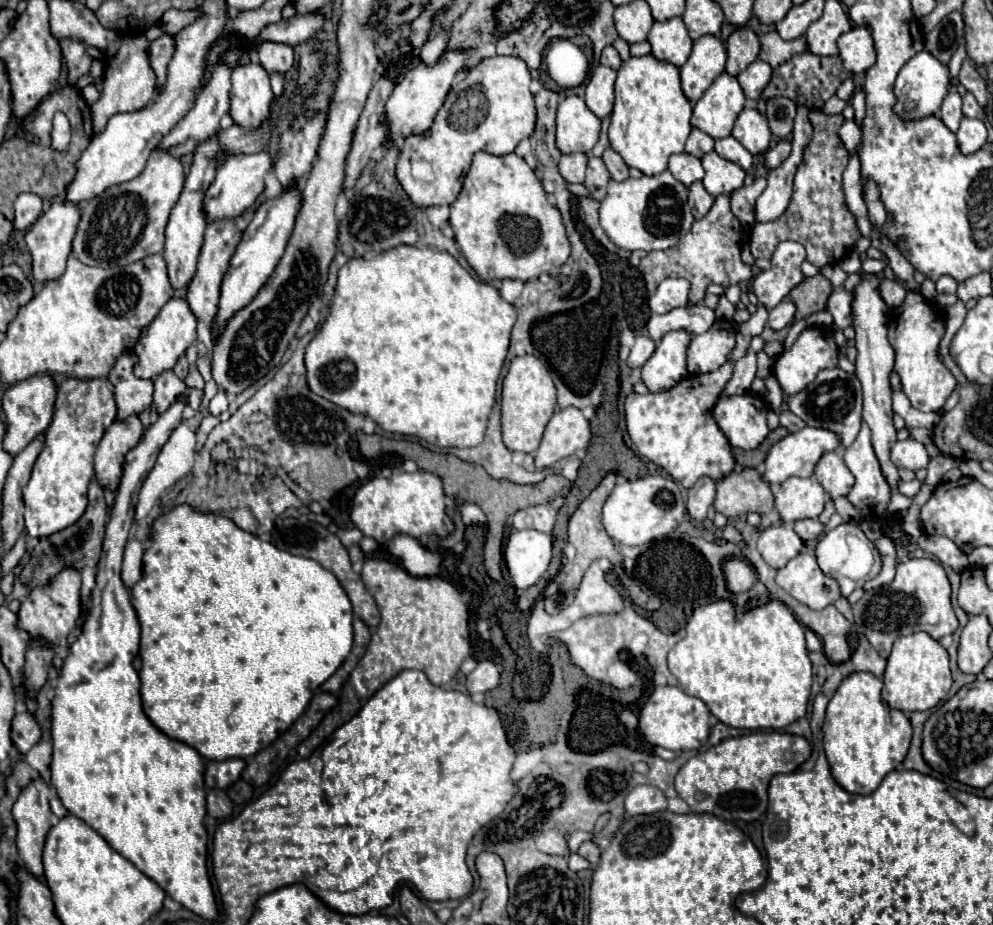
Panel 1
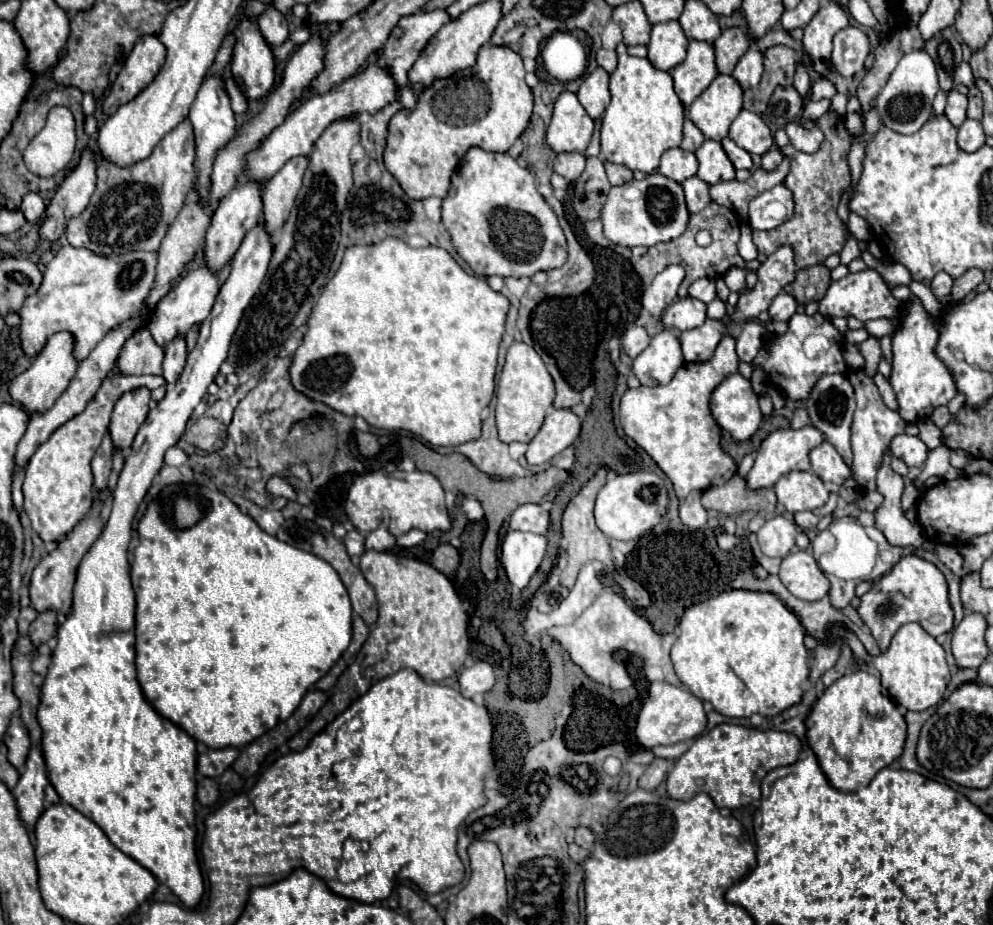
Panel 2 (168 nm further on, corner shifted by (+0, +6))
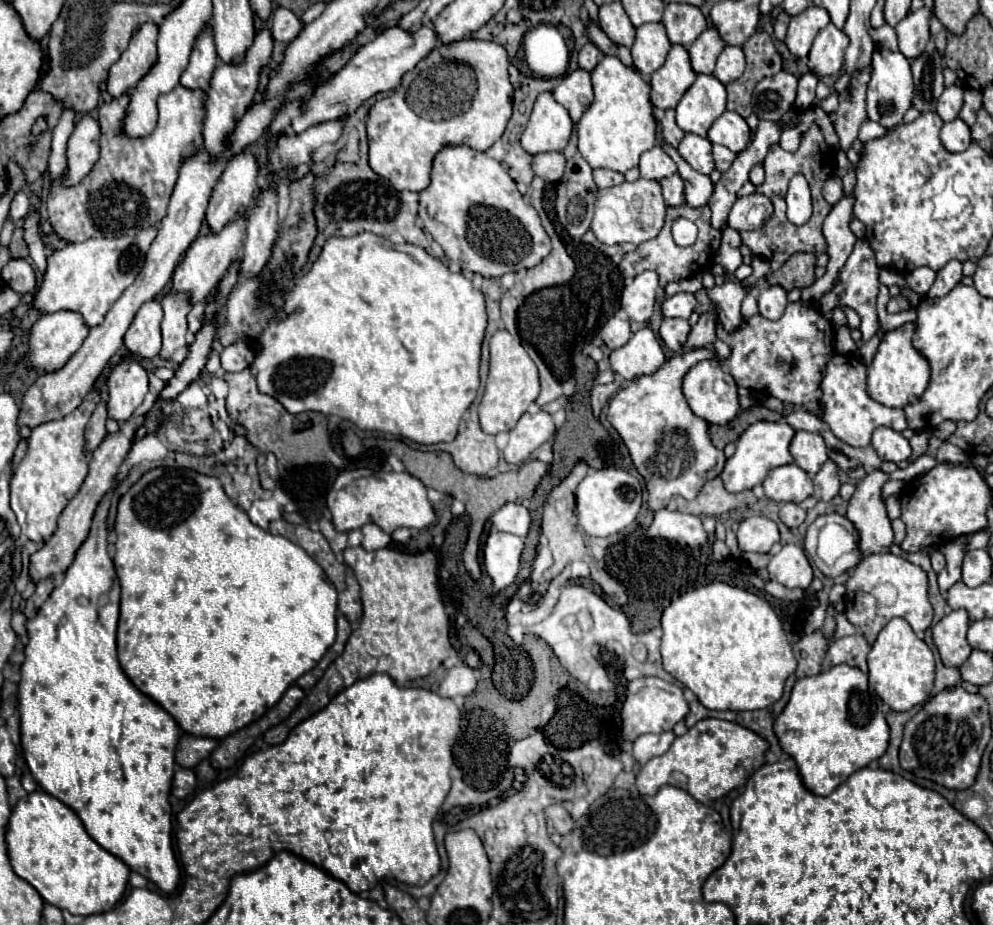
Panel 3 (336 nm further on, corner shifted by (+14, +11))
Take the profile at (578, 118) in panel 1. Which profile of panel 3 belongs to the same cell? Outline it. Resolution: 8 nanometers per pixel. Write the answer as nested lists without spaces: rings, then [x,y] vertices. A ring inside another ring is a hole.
[[[542,92],[536,98],[534,110],[520,138],[520,144],[532,156],[552,150],[562,152],[570,140],[570,134],[570,114],[566,114],[566,108],[554,100],[552,92]]]

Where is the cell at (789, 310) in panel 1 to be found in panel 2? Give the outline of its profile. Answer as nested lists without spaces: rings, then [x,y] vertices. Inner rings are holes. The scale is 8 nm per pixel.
[[[782,291],[782,293],[778,293],[774,297],[768,313],[770,313],[770,319],[772,321],[788,321],[796,313],[796,307],[798,307],[796,305],[796,299],[790,293]]]

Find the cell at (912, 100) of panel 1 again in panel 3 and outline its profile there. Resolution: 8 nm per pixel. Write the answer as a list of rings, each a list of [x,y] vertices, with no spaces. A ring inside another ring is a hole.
[[[876,48],[872,54],[872,78],[868,82],[868,96],[866,96],[866,112],[872,122],[878,122],[884,128],[894,128],[904,120],[904,114],[912,106],[914,94],[914,80],[910,72],[910,60],[902,52],[890,52]]]

